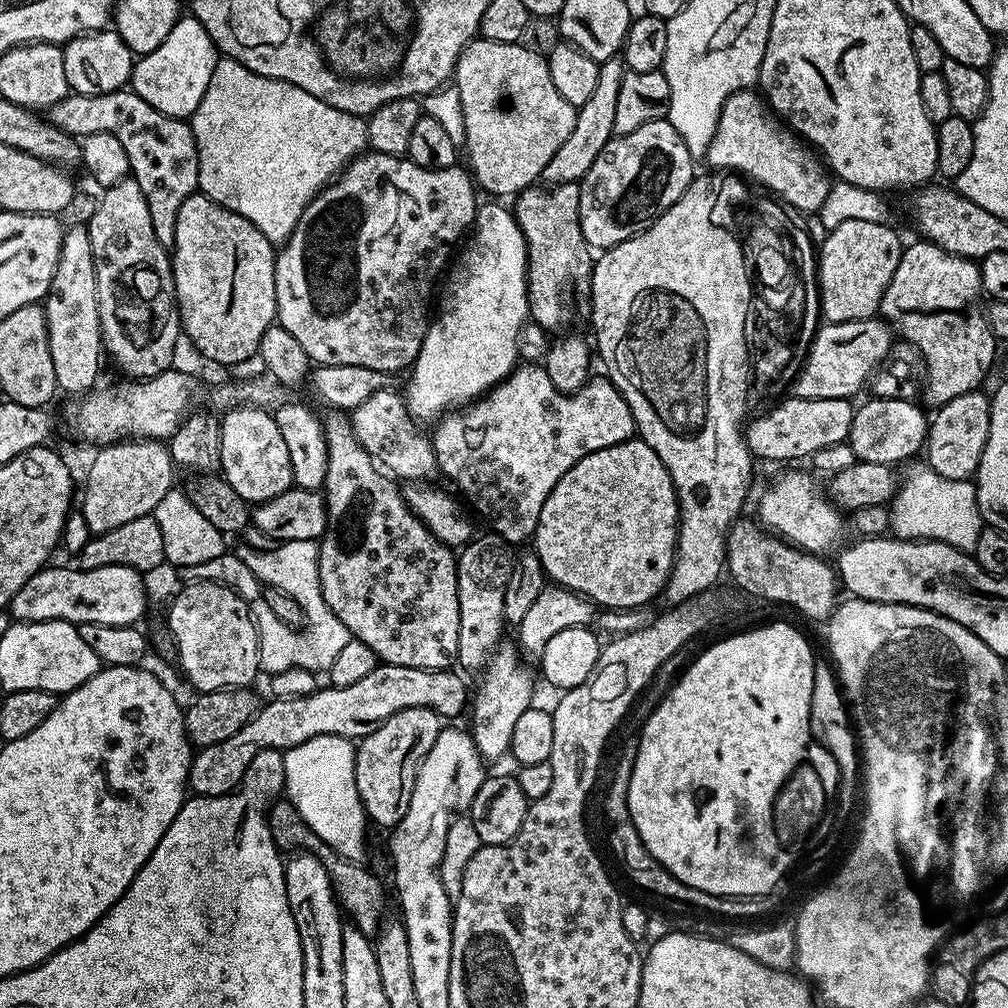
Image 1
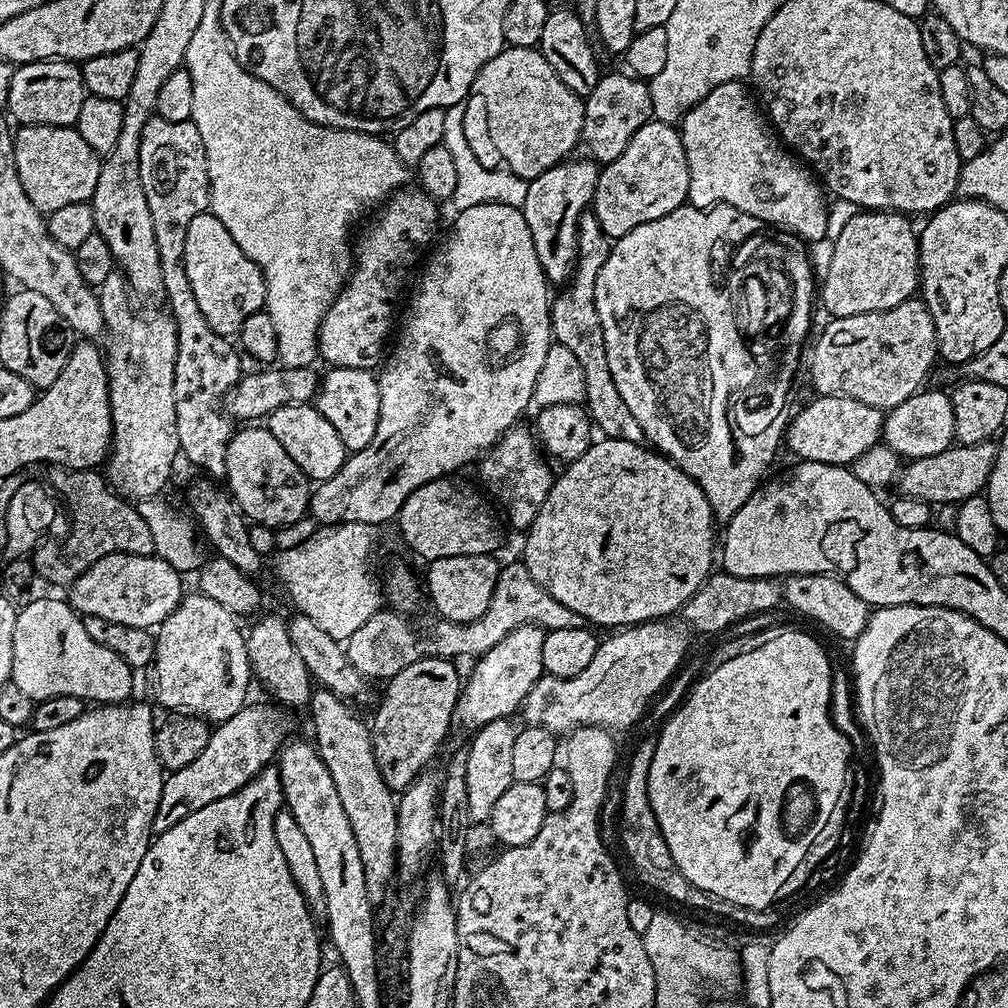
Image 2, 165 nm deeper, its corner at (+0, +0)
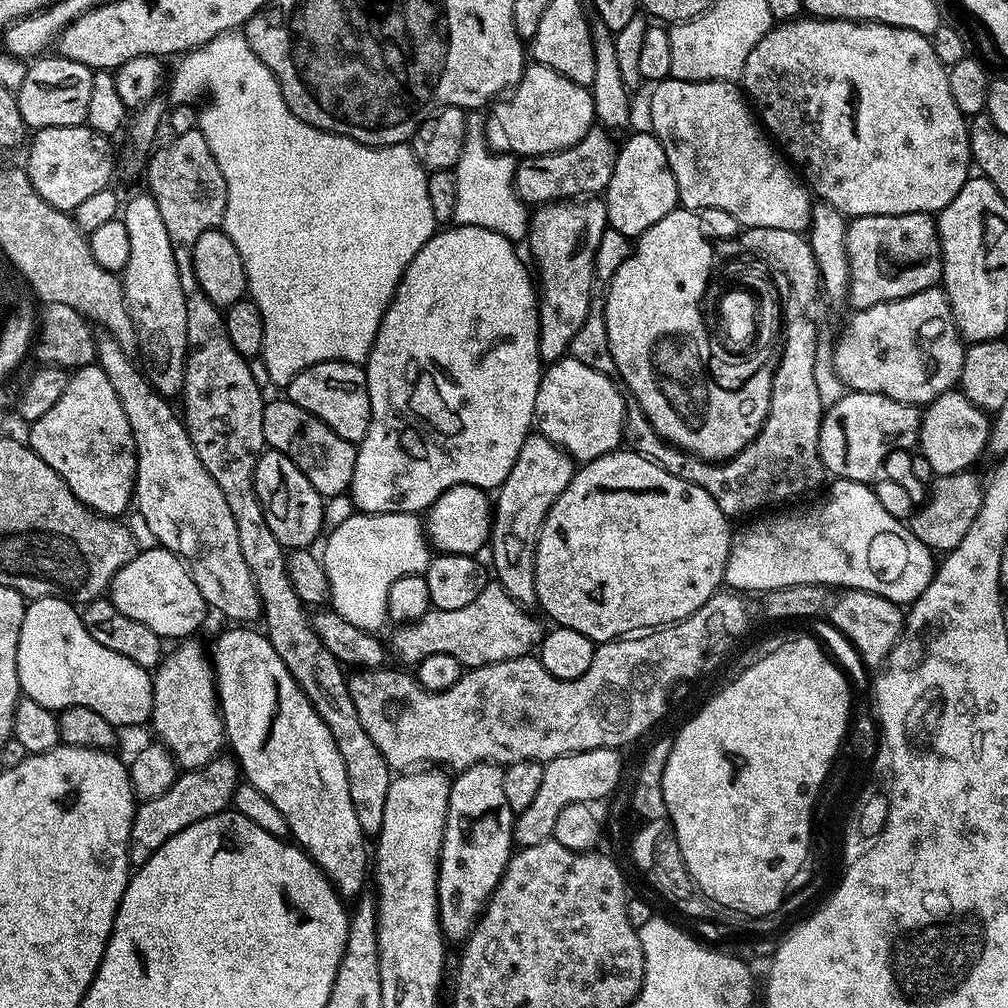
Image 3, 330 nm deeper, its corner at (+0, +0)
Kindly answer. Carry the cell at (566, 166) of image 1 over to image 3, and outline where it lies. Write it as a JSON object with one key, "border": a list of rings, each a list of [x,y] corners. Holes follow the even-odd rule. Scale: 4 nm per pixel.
{"border":[[[573,198],[571,200],[554,200],[551,204],[539,205],[531,213],[526,244],[532,247],[532,256],[540,267],[538,272],[538,288],[542,293],[540,309],[540,337],[538,350],[541,361],[545,365],[552,364],[569,355],[574,334],[582,330],[582,322],[586,322],[586,314],[590,314],[590,302],[594,298],[592,284],[596,278],[596,251],[598,242],[602,242],[602,234],[608,228],[608,215],[603,199]]]}

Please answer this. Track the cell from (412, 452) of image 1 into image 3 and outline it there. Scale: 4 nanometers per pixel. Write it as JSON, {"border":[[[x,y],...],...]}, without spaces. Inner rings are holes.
{"border":[[[327,360],[302,370],[286,386],[287,399],[294,401],[302,410],[314,414],[334,434],[359,445],[366,438],[366,430],[372,421],[368,374],[361,365],[345,360]]]}

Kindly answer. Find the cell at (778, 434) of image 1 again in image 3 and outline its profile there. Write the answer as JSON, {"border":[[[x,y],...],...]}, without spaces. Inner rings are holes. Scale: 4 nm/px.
{"border":[[[845,391],[838,402],[827,405],[820,427],[820,457],[833,477],[868,484],[881,475],[880,467],[891,452],[917,447],[921,409],[877,392]]]}

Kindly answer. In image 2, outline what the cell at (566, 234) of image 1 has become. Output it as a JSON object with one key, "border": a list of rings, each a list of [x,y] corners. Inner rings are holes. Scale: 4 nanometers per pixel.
{"border":[[[584,211],[580,216],[580,250],[576,270],[571,280],[557,291],[560,292],[557,296],[555,293],[551,301],[550,327],[555,343],[566,346],[566,350],[570,350],[582,365],[582,378],[586,380],[583,403],[595,431],[609,440],[644,444],[644,431],[642,426],[638,426],[638,418],[630,414],[626,402],[622,402],[622,394],[618,394],[618,386],[614,386],[610,362],[606,362],[606,338],[602,334],[602,322],[598,318],[594,302],[594,286],[598,282],[598,274],[602,266],[606,266],[606,258],[611,252],[610,238],[602,230],[595,212]]]}

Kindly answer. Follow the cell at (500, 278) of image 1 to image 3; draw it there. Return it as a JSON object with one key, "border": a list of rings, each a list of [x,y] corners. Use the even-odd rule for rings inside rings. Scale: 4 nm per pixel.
{"border":[[[456,224],[437,230],[425,242],[422,250],[414,254],[410,266],[406,266],[400,285],[396,287],[396,295],[392,297],[392,305],[388,307],[378,326],[374,346],[366,361],[372,421],[366,430],[366,438],[360,441],[356,450],[354,478],[350,489],[350,497],[352,496],[359,511],[420,514],[428,510],[444,491],[450,490],[455,484],[470,484],[485,490],[496,490],[502,482],[506,482],[506,474],[514,470],[514,462],[518,462],[518,450],[522,450],[522,442],[526,442],[534,428],[536,399],[542,375],[542,361],[538,350],[538,288],[534,283],[533,273],[532,276],[528,273],[528,268],[520,261],[516,248],[517,245],[513,241],[494,230],[486,230],[482,226]]]}

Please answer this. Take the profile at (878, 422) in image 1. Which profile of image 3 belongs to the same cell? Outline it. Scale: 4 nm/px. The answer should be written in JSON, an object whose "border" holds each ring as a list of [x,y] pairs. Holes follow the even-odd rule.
{"border":[[[959,390],[943,392],[943,394],[938,398],[934,398],[931,404],[923,409],[920,417],[919,455],[924,456],[927,462],[930,462],[930,466],[933,468],[936,476],[969,471],[973,467],[972,463],[980,455],[985,455],[988,446],[989,427],[989,413],[983,412],[978,406],[974,406],[974,402],[970,402],[970,398],[966,398],[963,392]]]}

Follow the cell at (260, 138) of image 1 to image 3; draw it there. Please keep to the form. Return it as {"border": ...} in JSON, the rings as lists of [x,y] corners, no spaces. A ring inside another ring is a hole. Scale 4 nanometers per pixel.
{"border":[[[233,30],[215,36],[200,48],[183,53],[179,57],[180,65],[176,73],[171,73],[170,88],[180,102],[196,102],[196,99],[208,91],[208,105],[198,112],[198,130],[206,138],[206,146],[210,146],[210,154],[214,154],[214,162],[218,162],[218,170],[222,170],[222,178],[226,178],[226,214],[222,231],[234,242],[238,254],[242,258],[242,266],[246,270],[248,279],[247,295],[262,310],[264,323],[264,351],[262,361],[268,376],[274,383],[287,386],[302,370],[327,360],[345,360],[351,364],[363,365],[367,361],[370,350],[374,346],[374,338],[378,334],[378,326],[392,305],[392,297],[396,295],[396,287],[400,285],[402,274],[406,266],[422,250],[422,246],[438,230],[434,210],[430,207],[428,193],[428,172],[412,153],[407,143],[403,144],[363,144],[340,136],[336,132],[323,132],[321,128],[310,126],[302,122],[286,106],[286,98],[282,98],[280,83],[276,76],[268,69],[266,62],[254,54],[250,42],[243,31]]]}

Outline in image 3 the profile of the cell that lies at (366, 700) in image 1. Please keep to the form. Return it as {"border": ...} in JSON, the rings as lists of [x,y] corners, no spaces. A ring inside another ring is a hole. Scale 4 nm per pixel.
{"border":[[[228,754],[212,760],[204,768],[177,775],[166,794],[158,794],[158,798],[143,801],[137,807],[128,843],[129,861],[136,866],[145,864],[171,836],[186,830],[186,826],[225,811],[233,803],[237,787],[238,765]]]}

